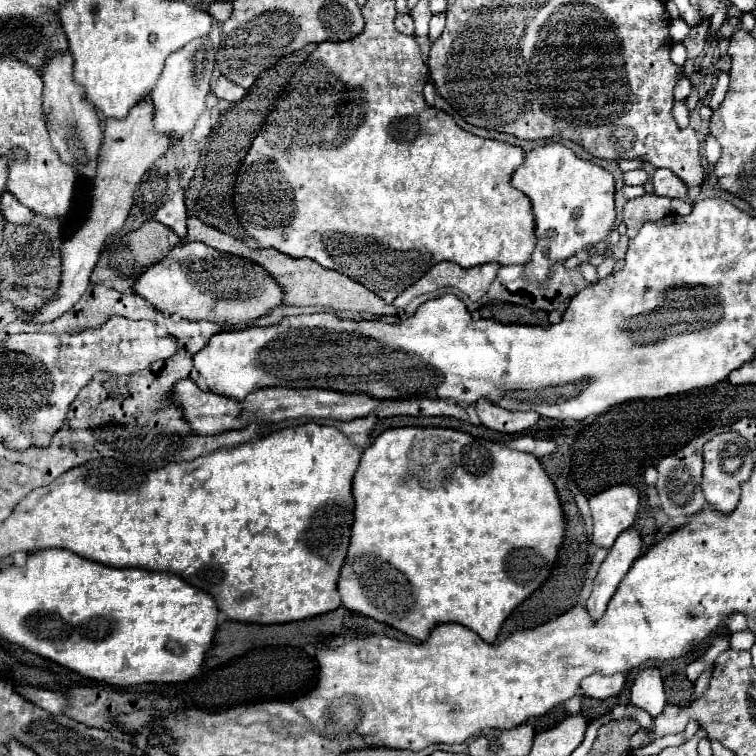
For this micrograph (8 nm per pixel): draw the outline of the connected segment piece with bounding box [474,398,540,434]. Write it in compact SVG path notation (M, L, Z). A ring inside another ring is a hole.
M480 398L476 404L476 412L482 420L484 426L496 430L496 432L504 432L504 434L516 434L522 430L532 428L540 414L538 412L510 412L510 410L502 410L496 404L492 404L486 398Z

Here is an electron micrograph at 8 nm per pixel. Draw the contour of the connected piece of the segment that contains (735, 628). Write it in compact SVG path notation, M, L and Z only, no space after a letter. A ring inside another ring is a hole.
M734 612L731 617L725 622L726 628L730 633L746 630L747 627L747 619L740 612Z

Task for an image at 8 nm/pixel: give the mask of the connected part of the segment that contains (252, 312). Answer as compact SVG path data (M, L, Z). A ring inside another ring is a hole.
M202 242L178 244L134 282L134 290L162 314L208 320L226 328L244 328L282 304L282 288L258 264L212 250Z

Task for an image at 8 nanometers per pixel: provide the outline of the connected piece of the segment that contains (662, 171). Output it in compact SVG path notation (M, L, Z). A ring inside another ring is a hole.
M658 168L654 172L654 192L658 196L668 196L668 198L686 198L686 184L682 180L678 180L678 176L668 170L668 168Z

